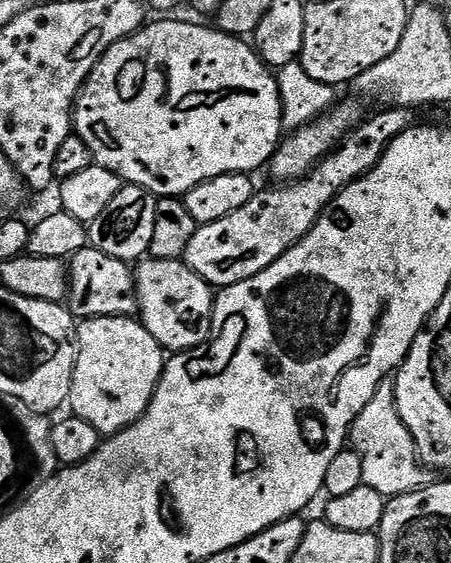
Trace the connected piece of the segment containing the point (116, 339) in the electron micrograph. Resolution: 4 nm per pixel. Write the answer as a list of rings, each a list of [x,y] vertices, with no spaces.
[[[112,315],[80,320],[77,324],[77,364],[68,406],[73,407],[72,414],[76,418],[87,421],[87,425],[95,425],[102,436],[116,435],[124,427],[130,427],[147,409],[166,362],[166,352],[136,318]]]

